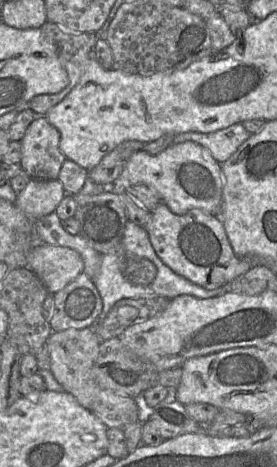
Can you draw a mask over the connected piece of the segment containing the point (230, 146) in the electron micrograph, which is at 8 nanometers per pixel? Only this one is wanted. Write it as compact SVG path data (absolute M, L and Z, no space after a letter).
M241 123L210 133L185 132L175 135L172 144L185 141L196 142L209 150L213 158L220 164L227 159L245 142L251 133Z

